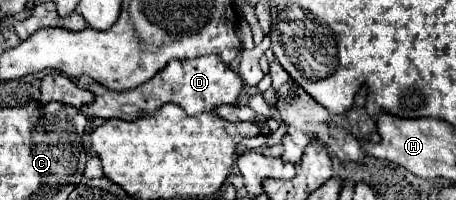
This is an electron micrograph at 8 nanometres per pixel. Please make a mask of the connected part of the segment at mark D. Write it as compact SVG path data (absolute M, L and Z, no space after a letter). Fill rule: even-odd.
M207 54L195 60L171 60L163 70L159 70L149 82L125 90L125 92L115 92L109 90L89 76L81 76L77 80L77 86L93 92L95 102L89 104L83 112L87 116L97 116L97 118L119 118L119 120L135 120L141 114L155 112L167 102L179 104L187 114L201 114L201 112L211 112L213 108L221 104L237 104L239 92L243 88L243 80L239 74L233 72L231 66L227 66L219 56Z

